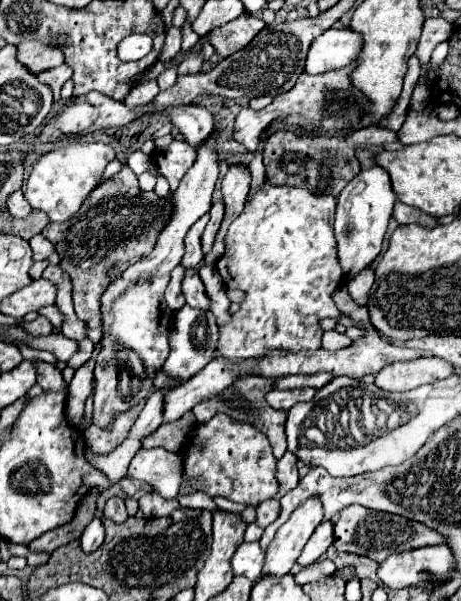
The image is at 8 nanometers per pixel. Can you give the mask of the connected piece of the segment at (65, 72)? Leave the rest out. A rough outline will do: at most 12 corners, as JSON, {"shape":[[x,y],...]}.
{"shape":[[67,63],[39,73],[59,101],[61,85],[71,77]]}

